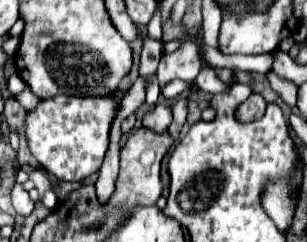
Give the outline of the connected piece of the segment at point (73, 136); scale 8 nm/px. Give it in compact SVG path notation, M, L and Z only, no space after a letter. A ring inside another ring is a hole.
M58 95L44 99L32 113L28 113L28 145L32 155L60 181L82 181L100 169L108 149L110 123L116 113L112 97L66 97Z

